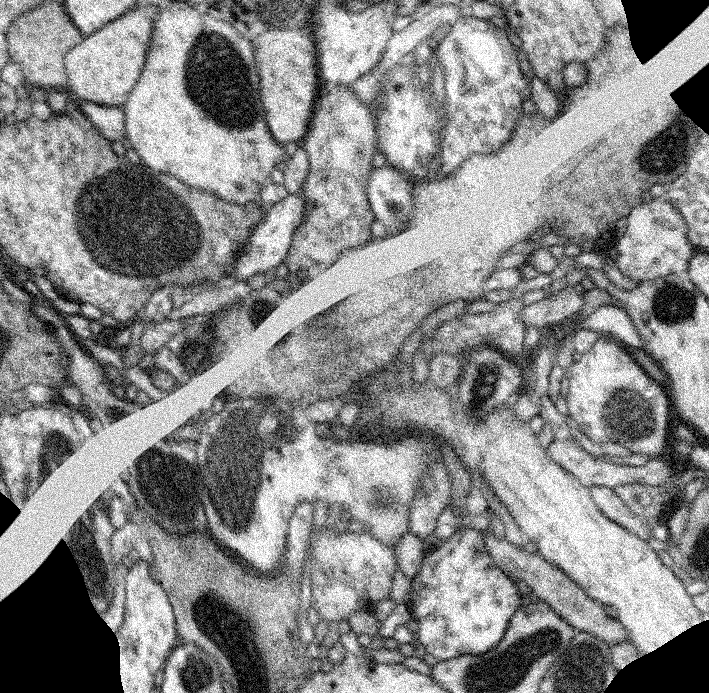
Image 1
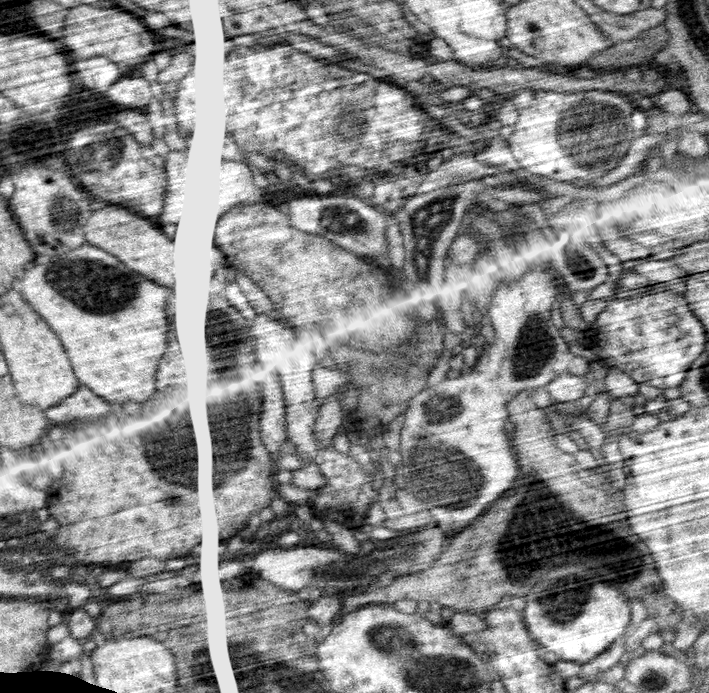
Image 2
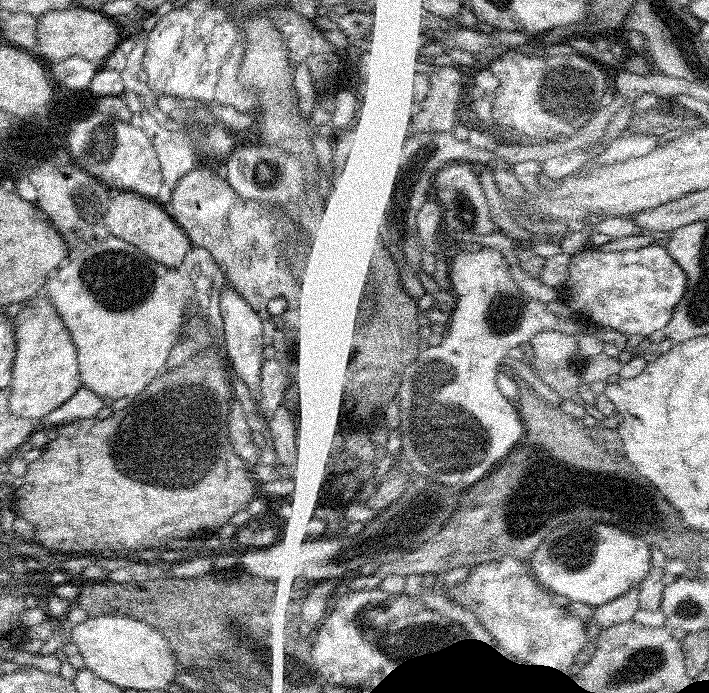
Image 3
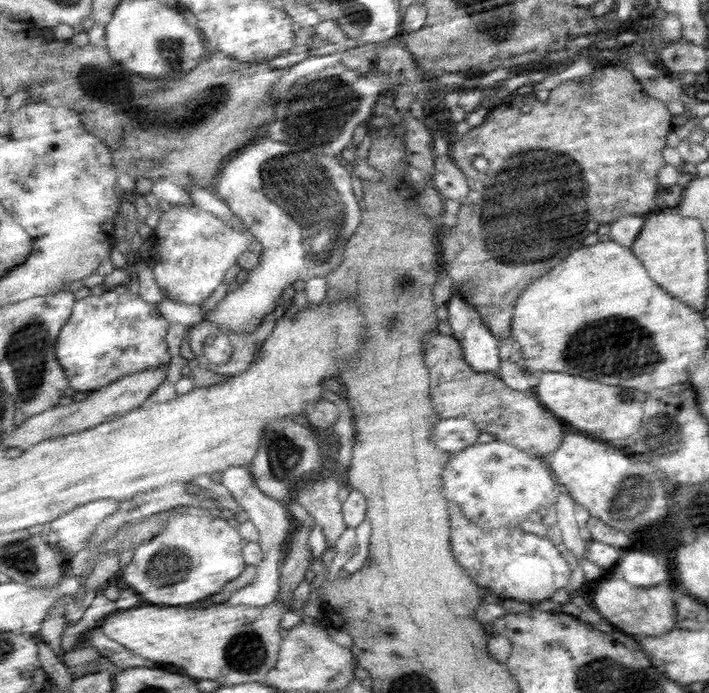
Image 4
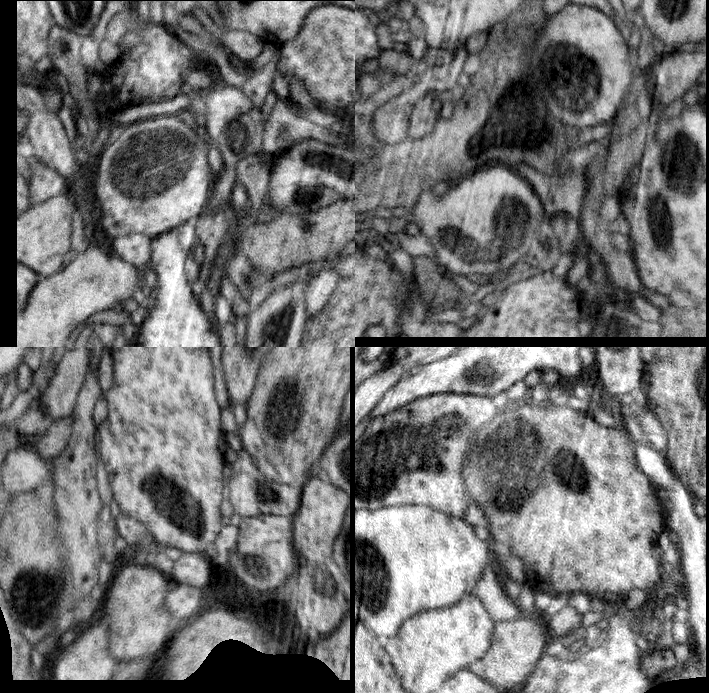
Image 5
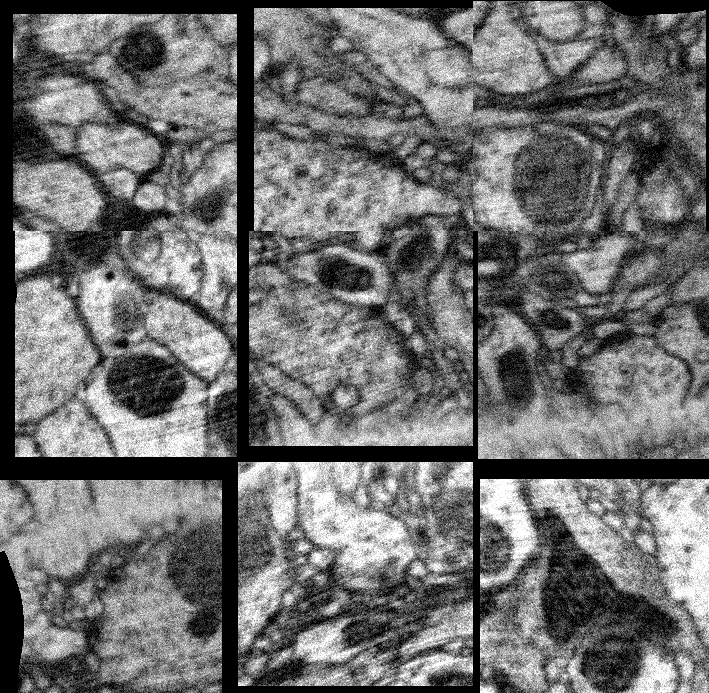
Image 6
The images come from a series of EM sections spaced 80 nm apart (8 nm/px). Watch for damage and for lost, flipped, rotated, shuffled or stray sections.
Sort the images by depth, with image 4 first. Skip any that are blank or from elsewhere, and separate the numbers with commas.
4, 1, 3, 2, 6, 5

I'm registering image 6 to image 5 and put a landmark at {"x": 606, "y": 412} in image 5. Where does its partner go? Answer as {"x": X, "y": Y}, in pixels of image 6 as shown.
{"x": 273, "y": 633}

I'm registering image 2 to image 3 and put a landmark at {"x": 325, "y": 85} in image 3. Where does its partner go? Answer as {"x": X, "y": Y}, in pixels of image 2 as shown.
{"x": 406, "y": 153}

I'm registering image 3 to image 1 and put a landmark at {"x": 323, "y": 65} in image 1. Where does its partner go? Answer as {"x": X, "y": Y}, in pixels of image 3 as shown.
{"x": 143, "y": 190}

